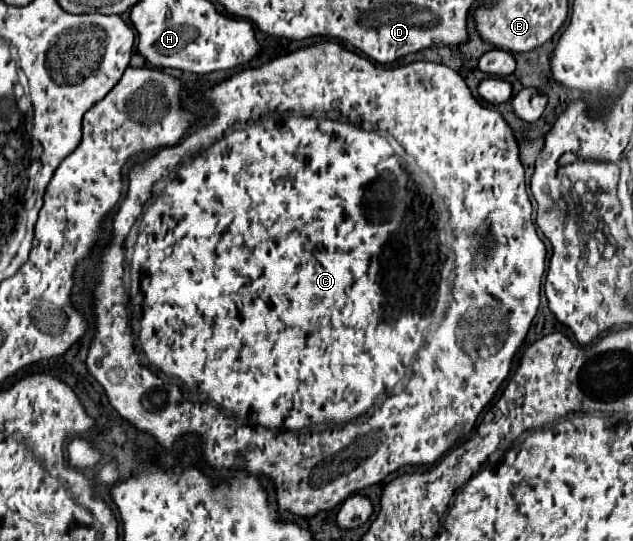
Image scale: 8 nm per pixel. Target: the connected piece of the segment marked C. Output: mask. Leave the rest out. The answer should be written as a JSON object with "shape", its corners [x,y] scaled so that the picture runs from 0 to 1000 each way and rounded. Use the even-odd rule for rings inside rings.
{"shape":[[[515,76],[515,79],[502,79],[502,83],[493,83],[493,87],[483,87],[483,91],[471,91],[471,94],[464,94],[464,98],[455,98],[455,102],[445,102],[445,105],[436,105],[436,109],[433,109],[433,113],[427,113],[427,116],[420,116],[420,120],[414,120],[414,124],[408,124],[408,128],[389,128],[389,131],[379,131],[379,135],[373,135],[373,139],[367,139],[367,142],[363,142],[363,146],[357,146],[357,150],[354,150],[354,153],[348,153],[348,157],[341,157],[341,161],[335,161],[335,165],[329,165],[329,168],[325,168],[325,172],[322,172],[322,176],[319,176],[319,179],[322,179],[322,183],[325,183],[325,187],[329,187],[329,190],[332,190],[332,194],[338,194],[338,201],[341,201],[341,205],[344,205],[344,213],[341,213],[341,220],[338,220],[338,224],[335,224],[335,227],[332,227],[332,231],[325,231],[325,235],[322,235],[322,238],[310,238],[310,242],[306,242],[306,246],[303,246],[303,250],[300,250],[300,253],[297,253],[297,257],[291,257],[291,261],[288,261],[288,264],[281,264],[281,268],[275,268],[275,272],[259,272],[259,275],[253,275],[253,279],[250,279],[250,283],[246,283],[246,287],[243,287],[243,290],[240,290],[240,294],[237,294],[237,298],[231,298],[231,301],[227,301],[227,305],[218,305],[218,309],[212,309],[212,312],[209,312],[209,320],[205,320],[205,342],[202,342],[202,357],[199,357],[199,368],[196,368],[196,372],[193,372],[193,379],[190,379],[190,386],[186,386],[186,394],[183,394],[183,397],[180,397],[180,442],[177,442],[177,449],[174,449],[174,453],[171,453],[171,457],[167,457],[167,464],[164,464],[164,471],[161,471],[161,482],[158,482],[158,490],[155,490],[155,501],[152,501],[152,516],[148,516],[148,523],[152,523],[152,527],[148,527],[148,534],[145,534],[145,542],[148,542],[148,549],[152,549],[152,556],[148,556],[148,582],[152,582],[152,619],[148,619],[148,627],[145,627],[145,634],[142,634],[142,645],[139,645],[139,664],[136,664],[136,675],[139,675],[139,686],[142,686],[142,689],[145,689],[145,697],[148,697],[148,701],[152,701],[152,704],[155,704],[155,708],[158,708],[158,712],[161,712],[161,715],[164,715],[164,719],[167,719],[167,730],[171,730],[171,738],[174,738],[174,745],[177,745],[177,752],[180,752],[180,756],[183,756],[183,760],[186,760],[186,763],[190,763],[190,767],[193,767],[193,771],[196,771],[196,774],[202,774],[202,778],[205,778],[205,782],[209,782],[209,786],[212,786],[212,789],[215,789],[215,793],[221,793],[221,797],[231,797],[231,800],[237,800],[237,804],[240,804],[240,808],[243,808],[243,811],[246,811],[246,815],[250,815],[250,819],[253,819],[253,823],[256,823],[256,826],[262,826],[262,830],[269,830],[269,826],[272,826],[272,823],[275,823],[275,819],[278,819],[278,815],[281,815],[281,808],[288,808],[288,804],[294,804],[294,800],[306,800],[306,804],[313,804],[313,808],[316,808],[316,819],[319,819],[319,837],[322,837],[322,845],[325,845],[325,852],[329,852],[329,856],[332,856],[332,860],[335,860],[335,863],[341,863],[341,867],[357,867],[357,863],[376,863],[376,867],[385,867],[385,871],[389,871],[389,874],[395,874],[395,878],[408,878],[408,874],[414,874],[414,878],[423,878],[423,882],[427,882],[427,885],[430,885],[430,893],[433,893],[433,896],[436,896],[436,915],[439,915],[439,941],[452,941],[452,945],[461,945],[461,948],[468,948],[468,952],[474,952],[474,956],[493,956],[493,952],[499,952],[499,948],[502,948],[502,945],[518,945],[518,941],[528,941],[528,937],[531,937],[531,933],[534,933],[534,930],[540,930],[540,926],[543,926],[543,922],[547,922],[547,919],[553,919],[553,915],[556,915],[556,911],[562,911],[562,908],[572,908],[572,904],[575,904],[575,900],[585,900],[585,896],[591,896],[591,893],[597,893],[597,889],[603,889],[603,885],[607,885],[607,882],[610,882],[610,878],[616,878],[616,874],[622,874],[622,871],[629,871],[629,867],[632,867],[632,863],[641,863],[641,860],[654,860],[654,863],[657,863],[657,860],[679,860],[679,856],[689,856],[689,852],[692,852],[692,848],[695,848],[695,845],[698,845],[698,841],[701,841],[701,837],[705,837],[705,834],[708,834],[708,830],[711,830],[711,826],[714,826],[714,823],[717,823],[717,819],[720,819],[720,815],[727,815],[727,811],[733,811],[733,808],[736,808],[736,804],[739,804],[739,800],[742,800],[742,797],[746,797],[746,789],[749,789],[749,782],[752,782],[752,774],[755,774],[755,767],[758,767],[758,763],[761,763],[761,756],[765,756],[765,752],[768,752],[768,749],[771,749],[771,745],[774,745],[774,741],[777,741],[777,734],[780,734],[780,730],[784,730],[784,723],[787,723],[787,715],[790,715],[790,712],[793,712],[793,704],[796,704],[796,701],[799,701],[799,697],[803,697],[803,689],[806,689],[806,675],[809,675],[809,660],[812,660],[812,652],[815,652],[815,649],[818,649],[818,641],[821,641],[821,638],[825,638],[825,630],[828,630],[828,623],[831,623],[831,616],[834,616],[834,604],[837,604],[837,597],[840,597],[840,590],[844,590],[844,586],[847,586],[847,575],[850,575],[850,564],[853,564],[853,516],[856,516],[856,505],[859,505],[859,494],[863,494],[863,457],[859,457],[859,449],[856,449],[856,442],[853,442],[853,438],[850,438],[850,434],[847,434],[847,420],[844,420],[844,412],[840,412],[840,375],[837,375],[837,364],[834,364],[834,357],[831,357],[831,338],[828,338],[828,309],[825,309],[825,301],[821,301],[821,290],[818,290],[818,264],[815,264],[815,253],[812,253],[812,246],[809,246],[809,238],[806,238],[806,235],[803,235],[803,227],[799,227],[799,224],[796,224],[796,216],[793,216],[793,213],[790,213],[790,209],[787,209],[787,205],[784,205],[784,201],[774,201],[774,198],[765,198],[765,194],[758,194],[758,187],[755,187],[755,183],[749,183],[749,176],[746,176],[746,172],[742,172],[742,165],[739,165],[739,157],[736,157],[736,153],[733,153],[733,146],[730,146],[730,142],[727,142],[727,139],[724,139],[724,135],[720,135],[720,131],[717,131],[717,128],[711,128],[711,124],[705,124],[705,120],[695,120],[695,116],[676,116],[676,113],[660,113],[660,116],[648,116],[648,120],[638,120],[638,124],[622,124],[622,128],[607,128],[607,124],[600,124],[600,120],[591,120],[591,116],[588,116],[588,113],[585,113],[585,109],[578,109],[578,105],[569,105],[569,102],[562,102],[562,98],[556,98],[556,94],[550,94],[550,91],[543,91],[543,87],[537,87],[537,83],[531,83],[531,79],[518,79],[518,76]],[[433,205],[458,205],[458,213],[427,213],[427,209],[433,209]],[[401,220],[411,220],[411,224],[408,224],[408,227],[411,227],[411,238],[404,238],[404,240],[401,240],[401,238],[400,238],[400,240],[398,240],[398,242],[395,242],[395,244],[397,244],[397,248],[398,248],[398,250],[395,250],[395,246],[393,246],[393,238],[392,238],[392,235],[389,235],[389,242],[370,242],[370,246],[357,246],[357,253],[354,253],[354,257],[348,257],[348,261],[341,261],[341,264],[338,264],[338,257],[344,257],[344,250],[351,250],[351,242],[357,242],[357,235],[363,235],[363,238],[367,238],[367,235],[370,235],[370,227],[376,227],[376,231],[379,231],[379,227],[401,227]],[[265,323],[269,323],[269,327],[265,327],[265,331],[262,331],[262,335],[259,335],[259,338],[256,338],[256,349],[253,349],[253,357],[246,357],[246,364],[243,364],[243,375],[237,375],[237,379],[234,379],[234,383],[231,383],[231,390],[227,390],[227,405],[224,405],[224,412],[221,412],[221,434],[218,434],[218,445],[215,445],[215,453],[212,453],[212,475],[209,475],[209,482],[205,482],[205,512],[209,512],[209,527],[205,527],[205,567],[209,567],[209,586],[212,586],[212,593],[215,593],[215,597],[218,597],[218,604],[221,604],[221,608],[218,608],[218,630],[221,630],[221,641],[224,641],[224,649],[227,649],[227,656],[231,656],[231,664],[234,664],[234,671],[237,671],[237,678],[243,678],[243,682],[246,682],[246,686],[256,686],[256,689],[259,689],[259,693],[262,693],[262,697],[269,697],[269,701],[281,701],[281,704],[284,704],[284,708],[288,708],[288,712],[291,712],[291,715],[297,715],[297,719],[300,719],[300,723],[306,723],[306,712],[310,712],[310,723],[322,723],[322,726],[325,726],[325,730],[329,730],[329,738],[335,738],[335,741],[338,741],[338,745],[344,745],[344,749],[348,749],[348,752],[354,752],[354,756],[360,756],[360,760],[363,760],[363,767],[370,767],[370,771],[385,771],[385,774],[392,774],[392,778],[395,778],[395,782],[404,782],[404,786],[414,786],[414,789],[395,789],[395,782],[382,782],[382,774],[376,774],[376,782],[370,782],[370,774],[363,774],[363,767],[351,767],[351,760],[344,760],[344,752],[332,752],[332,745],[300,745],[300,738],[294,738],[294,730],[288,730],[288,723],[281,723],[281,715],[275,715],[275,708],[269,708],[269,701],[256,701],[256,693],[243,693],[243,686],[237,686],[237,678],[231,678],[231,675],[224,675],[224,671],[218,671],[218,656],[212,656],[212,649],[218,649],[218,645],[215,645],[215,638],[212,638],[212,610],[210,610],[210,606],[209,606],[209,601],[207,601],[207,595],[205,595],[205,588],[207,588],[207,575],[205,575],[205,569],[204,569],[204,547],[202,547],[202,543],[201,543],[201,538],[199,538],[199,530],[196,530],[196,529],[194,529],[194,527],[196,527],[196,523],[193,523],[193,512],[196,512],[196,506],[197,506],[197,501],[199,501],[199,495],[201,495],[201,488],[202,488],[202,482],[201,482],[201,481],[199,481],[199,460],[197,460],[197,457],[196,457],[196,445],[199,445],[199,438],[202,438],[202,431],[205,431],[205,423],[209,423],[209,416],[212,416],[212,405],[218,405],[218,401],[220,401],[220,399],[221,399],[221,397],[223,397],[223,396],[224,396],[224,392],[226,392],[226,377],[227,377],[227,375],[231,375],[231,368],[237,368],[237,366],[239,366],[239,364],[240,364],[240,348],[242,348],[242,346],[243,346],[243,342],[246,342],[246,338],[253,338],[253,335],[256,335],[256,329],[261,329],[261,327],[262,327],[262,325],[265,325]],[[645,335],[648,335],[648,342],[654,342],[654,338],[660,338],[660,342],[664,342],[664,346],[667,346],[667,349],[689,349],[689,353],[692,353],[692,357],[695,357],[695,360],[698,360],[698,368],[701,368],[701,372],[705,372],[705,375],[701,375],[701,372],[660,372],[660,383],[657,383],[657,379],[651,379],[651,368],[648,368],[648,360],[645,360]],[[512,778],[515,778],[515,782],[521,782],[521,778],[524,778],[524,782],[547,782],[547,778],[559,778],[559,782],[553,782],[553,786],[540,786],[540,789],[515,789],[515,793],[506,793],[506,789],[496,789],[496,797],[474,797],[474,793],[477,793],[477,789],[493,789],[493,786],[506,786],[506,782],[512,782]],[[420,789],[423,789],[423,793],[452,793],[452,797],[464,797],[464,800],[445,800],[445,797],[420,797]]]}

